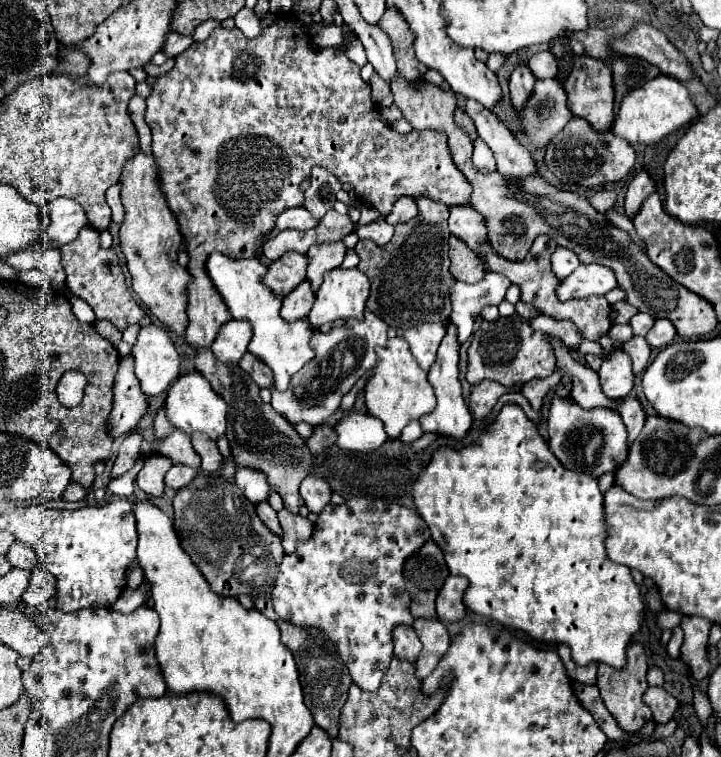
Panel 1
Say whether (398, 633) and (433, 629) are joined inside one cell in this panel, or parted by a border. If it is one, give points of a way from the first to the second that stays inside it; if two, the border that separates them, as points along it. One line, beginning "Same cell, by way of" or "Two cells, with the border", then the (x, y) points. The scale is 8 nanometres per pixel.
Two cells, with the border (412, 625), (422, 644), (421, 652), (419, 652), (417, 661), (414, 663)

